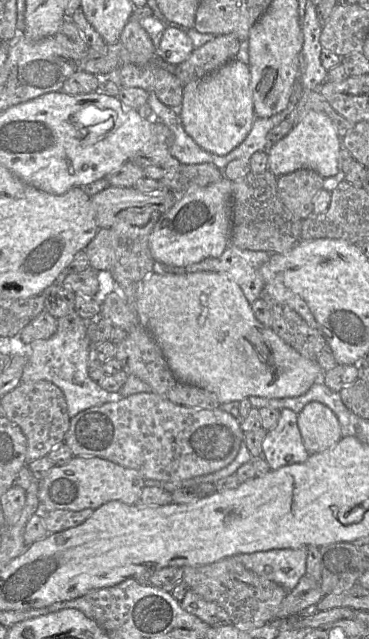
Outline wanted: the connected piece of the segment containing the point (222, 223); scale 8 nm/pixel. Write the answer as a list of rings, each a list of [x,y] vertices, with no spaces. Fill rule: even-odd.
[[[223,177],[219,182],[201,187],[194,192],[179,194],[174,206],[162,214],[149,238],[150,251],[157,263],[173,267],[186,267],[207,258],[220,257],[231,244],[232,181]]]

